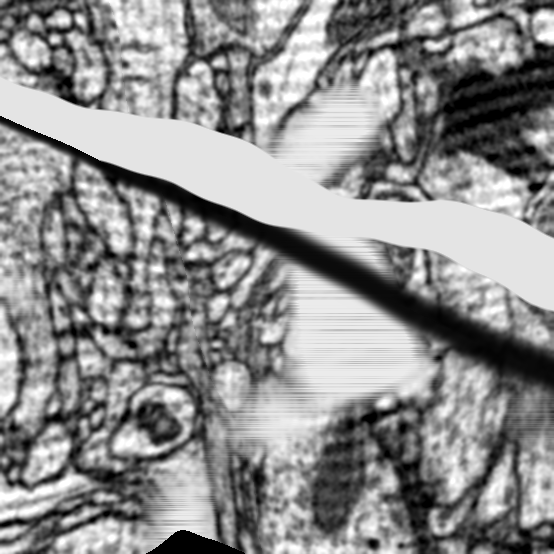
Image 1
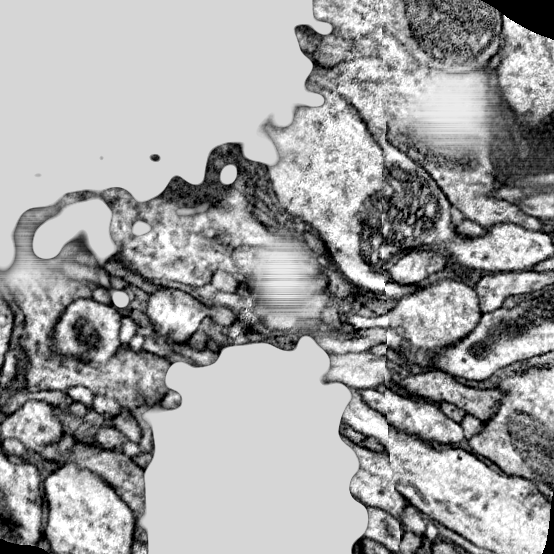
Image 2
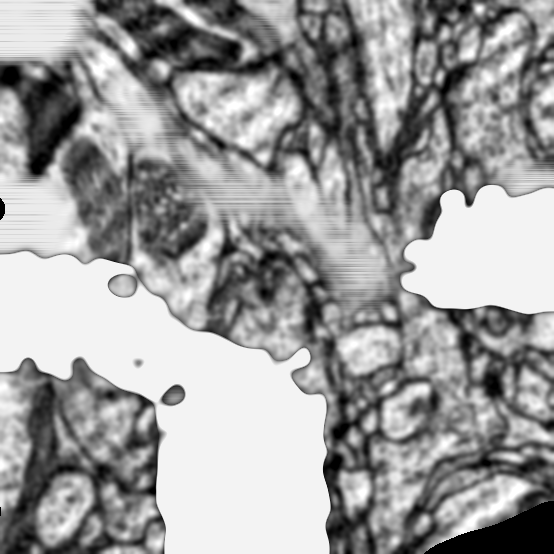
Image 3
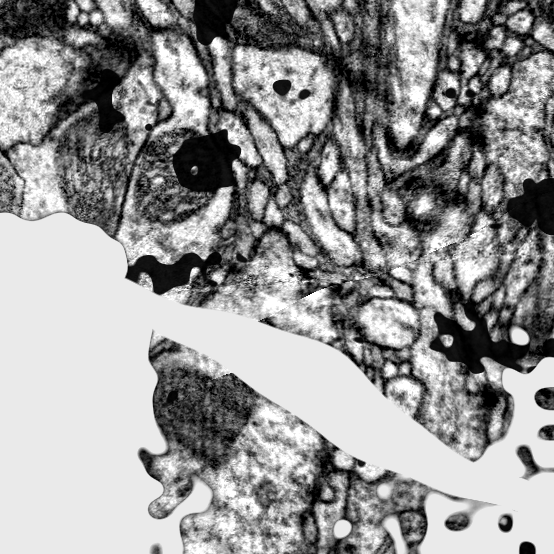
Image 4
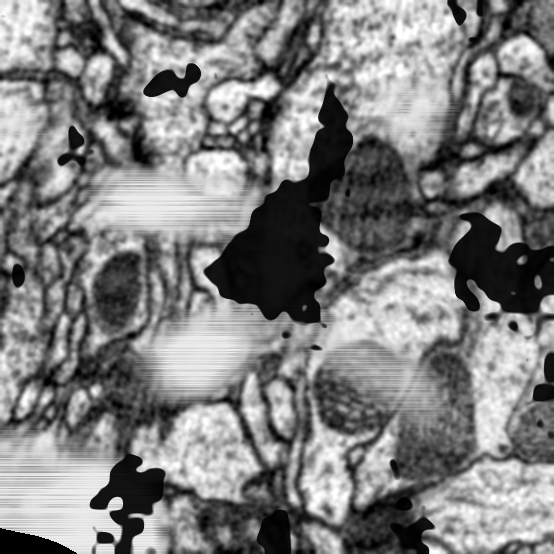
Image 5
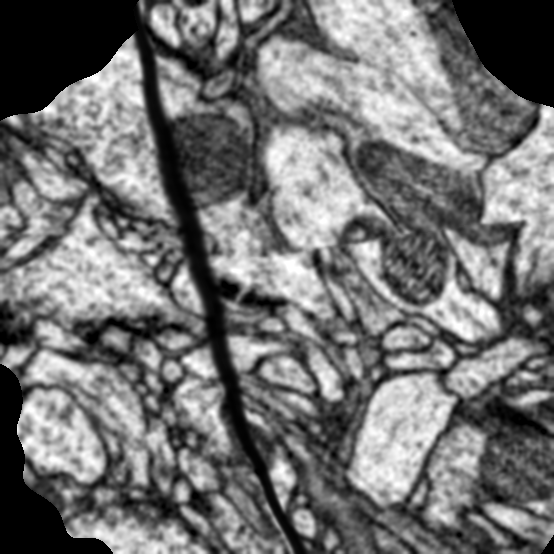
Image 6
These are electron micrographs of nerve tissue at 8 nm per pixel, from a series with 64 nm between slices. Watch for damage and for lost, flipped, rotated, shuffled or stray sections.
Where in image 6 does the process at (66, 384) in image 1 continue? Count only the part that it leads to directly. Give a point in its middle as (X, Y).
(132, 372)

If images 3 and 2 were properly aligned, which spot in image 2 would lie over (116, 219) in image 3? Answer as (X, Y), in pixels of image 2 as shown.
(419, 148)

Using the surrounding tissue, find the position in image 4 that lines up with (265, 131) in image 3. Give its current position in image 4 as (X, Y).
(294, 122)

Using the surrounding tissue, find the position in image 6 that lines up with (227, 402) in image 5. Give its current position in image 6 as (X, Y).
(382, 379)

